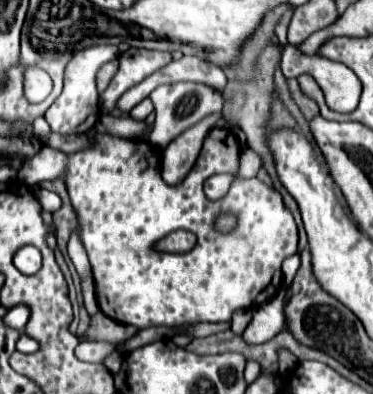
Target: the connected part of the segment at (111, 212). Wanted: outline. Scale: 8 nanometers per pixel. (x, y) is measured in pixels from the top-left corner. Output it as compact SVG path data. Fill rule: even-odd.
M213 128L203 150L185 176L183 182L171 186L161 178L161 164L157 148L143 140L123 140L107 134L97 134L95 144L75 154L61 152L57 148L43 146L33 158L25 160L19 170L19 180L31 184L31 168L61 168L59 176L65 178L69 198L79 212L81 240L87 250L95 282L99 288L99 308L109 318L121 324L135 326L137 330L151 326L183 326L189 322L229 322L237 308L255 308L257 296L273 296L283 282L281 262L297 252L297 226L291 212L285 208L277 190L265 186L257 178L235 180L221 200L209 200L203 194L203 182L221 172L237 172L241 148L237 138L227 128ZM219 212L233 212L239 218L237 228L231 234L217 234L211 222ZM173 230L191 230L197 236L197 244L185 254L159 254L151 246Z

